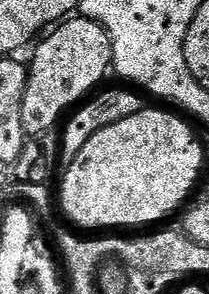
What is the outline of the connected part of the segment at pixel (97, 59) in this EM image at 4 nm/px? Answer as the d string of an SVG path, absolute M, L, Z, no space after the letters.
M69 17L55 29L49 30L35 44L35 47L36 52L32 55L32 63L27 64L28 84L22 101L22 125L29 136L40 137L43 136L43 131L50 130L56 122L59 124L69 109L75 108L81 100L91 96L105 82L104 74L113 70L112 42L102 25L83 17Z

